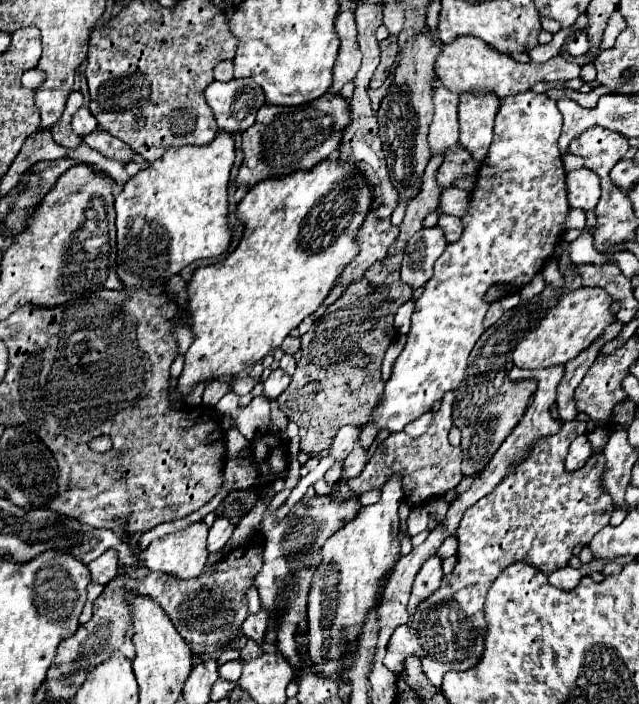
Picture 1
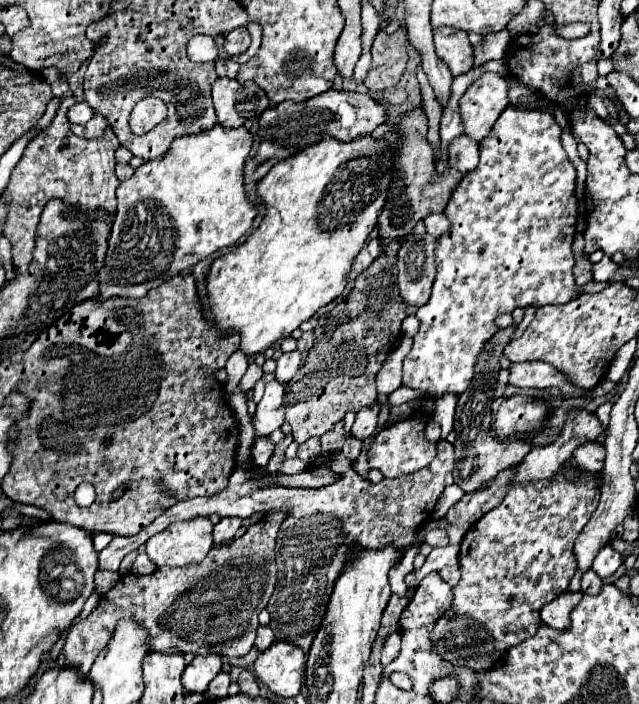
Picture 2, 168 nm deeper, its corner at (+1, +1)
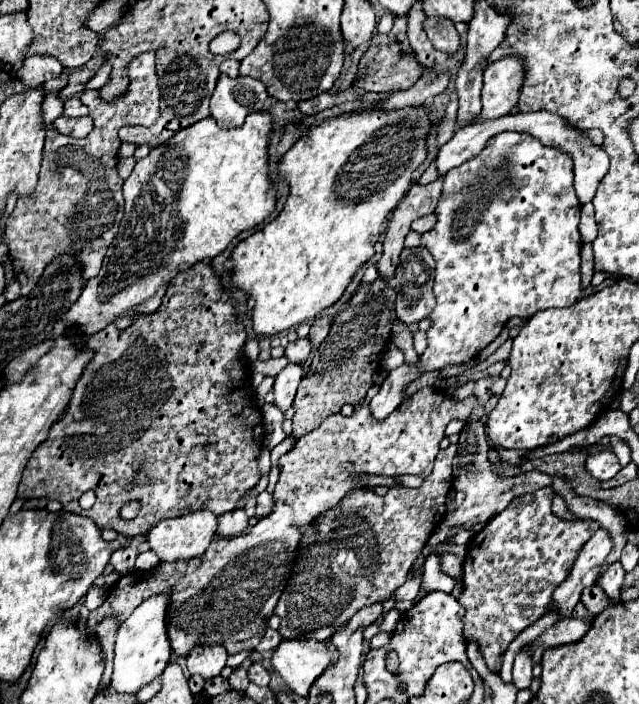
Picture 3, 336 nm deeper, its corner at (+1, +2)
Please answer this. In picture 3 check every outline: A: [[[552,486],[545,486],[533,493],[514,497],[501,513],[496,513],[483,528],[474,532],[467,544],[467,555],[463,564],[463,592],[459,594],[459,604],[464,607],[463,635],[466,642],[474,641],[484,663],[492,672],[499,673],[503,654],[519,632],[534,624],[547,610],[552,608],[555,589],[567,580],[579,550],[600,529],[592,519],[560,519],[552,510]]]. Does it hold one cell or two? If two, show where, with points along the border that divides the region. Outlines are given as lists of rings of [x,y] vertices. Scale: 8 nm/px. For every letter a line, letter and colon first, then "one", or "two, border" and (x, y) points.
A: one

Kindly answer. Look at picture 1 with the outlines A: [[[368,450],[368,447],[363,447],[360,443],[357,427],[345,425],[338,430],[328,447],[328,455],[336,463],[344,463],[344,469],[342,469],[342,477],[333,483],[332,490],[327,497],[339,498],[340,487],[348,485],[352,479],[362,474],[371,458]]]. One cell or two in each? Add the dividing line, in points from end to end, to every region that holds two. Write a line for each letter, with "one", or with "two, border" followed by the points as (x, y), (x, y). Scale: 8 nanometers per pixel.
A: two, border (358, 437), (352, 448), (343, 458), (343, 462)

